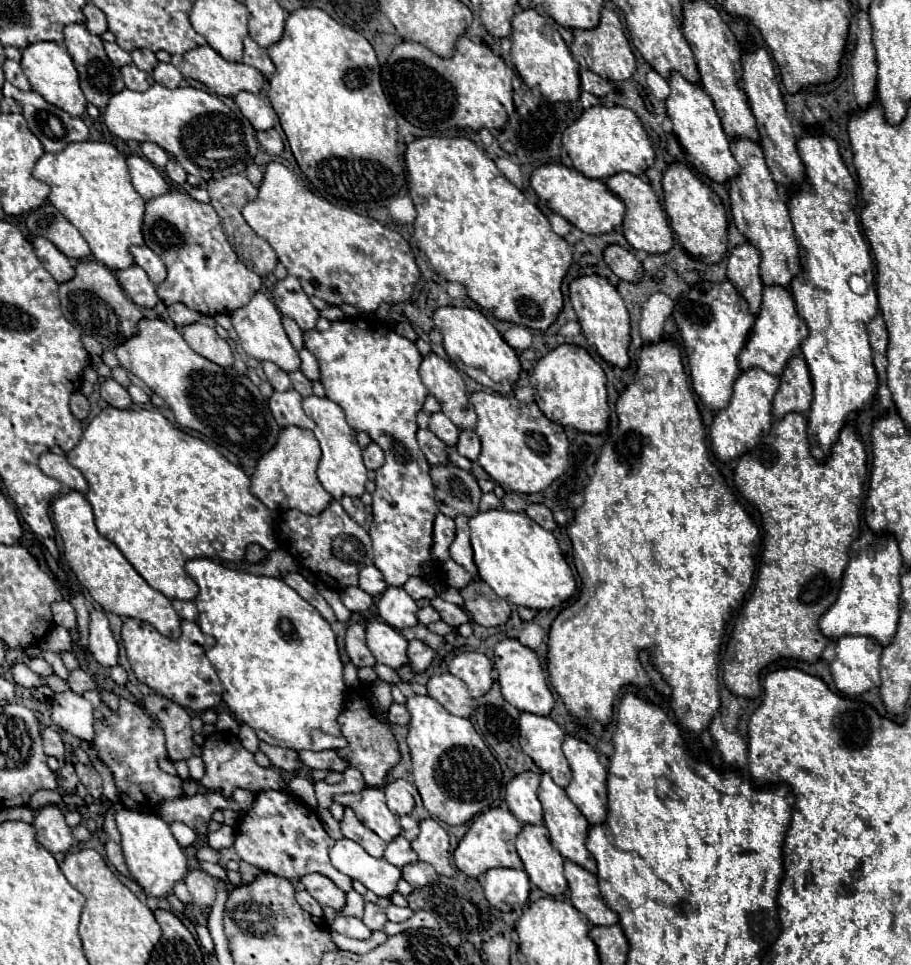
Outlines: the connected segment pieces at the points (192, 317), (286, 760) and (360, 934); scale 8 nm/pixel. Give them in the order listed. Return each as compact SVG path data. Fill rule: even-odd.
M175 303L175 305L167 307L167 313L169 313L169 317L173 319L173 323L175 323L179 329L181 329L181 327L185 327L185 325L197 323L197 321L199 321L199 317L201 317L197 311L193 311L193 309L185 307L183 303Z
M261 741L259 749L269 757L271 765L277 767L277 769L283 769L283 771L299 771L301 769L301 759L297 755L297 751L291 751L291 749L283 749L283 747L273 747L273 745L267 745Z
M339 915L335 917L329 927L345 937L351 937L351 939L369 939L371 937L371 929L365 927L365 923L357 917L345 917L345 915Z

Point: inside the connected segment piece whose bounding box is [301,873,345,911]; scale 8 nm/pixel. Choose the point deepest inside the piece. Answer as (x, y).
(324, 890)

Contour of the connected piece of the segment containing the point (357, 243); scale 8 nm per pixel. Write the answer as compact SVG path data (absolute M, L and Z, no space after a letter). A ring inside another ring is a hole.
M269 163L265 169L265 179L259 185L259 195L255 201L243 207L243 217L257 235L269 241L277 253L277 259L287 267L289 275L299 279L303 291L323 299L329 305L353 305L363 315L371 315L381 303L409 301L419 279L419 267L415 265L413 251L401 233L381 225L371 217L357 215L343 205L313 195L305 187L303 179L295 175L293 170L281 163Z

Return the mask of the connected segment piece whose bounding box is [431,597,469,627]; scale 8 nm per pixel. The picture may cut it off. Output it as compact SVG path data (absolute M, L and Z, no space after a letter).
M435 597L435 599L431 601L431 607L435 607L435 609L439 611L439 615L443 617L443 621L449 623L449 625L453 625L453 627L459 627L461 623L469 621L469 615L467 615L465 609L457 607L457 605L453 605L453 603L441 599L441 597Z

